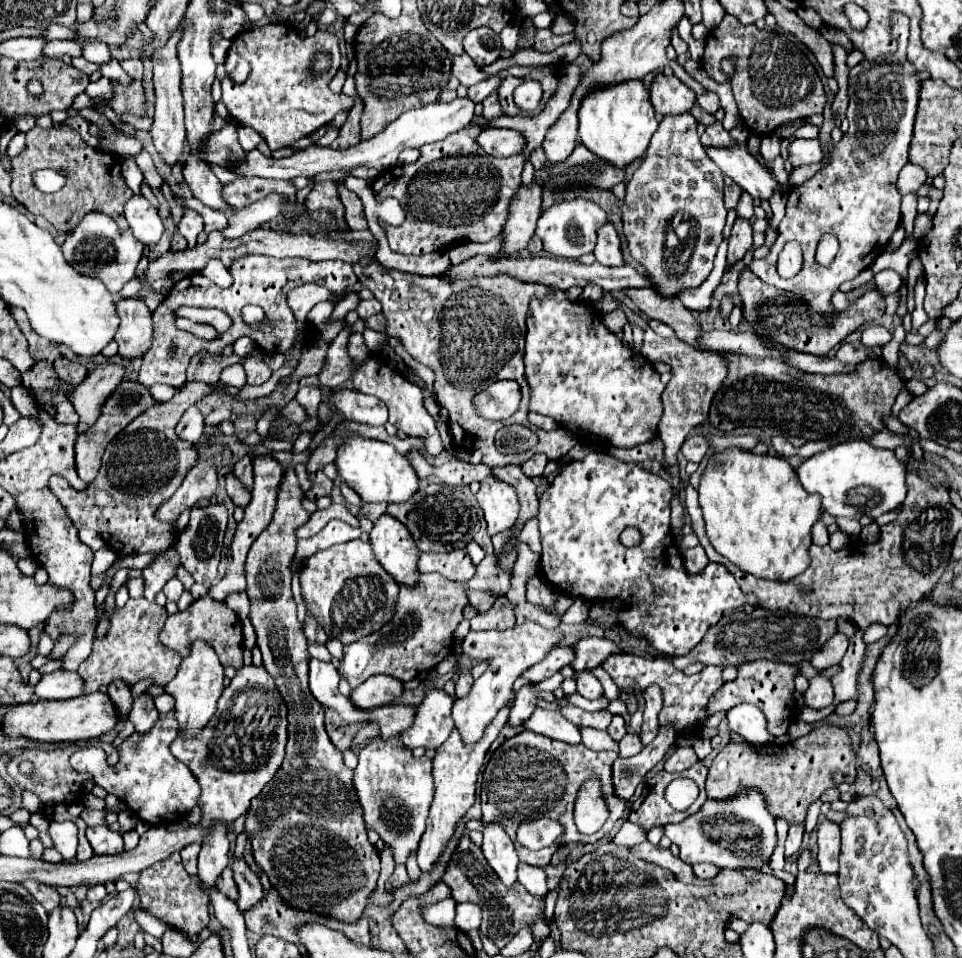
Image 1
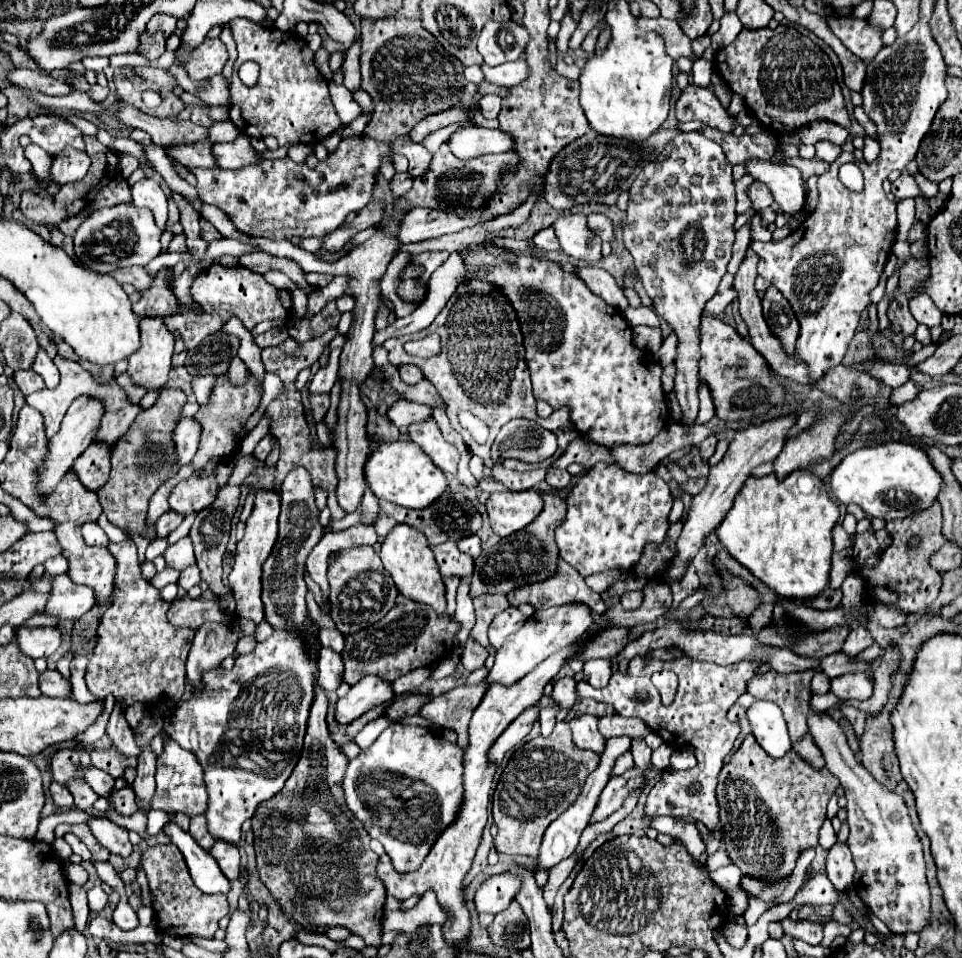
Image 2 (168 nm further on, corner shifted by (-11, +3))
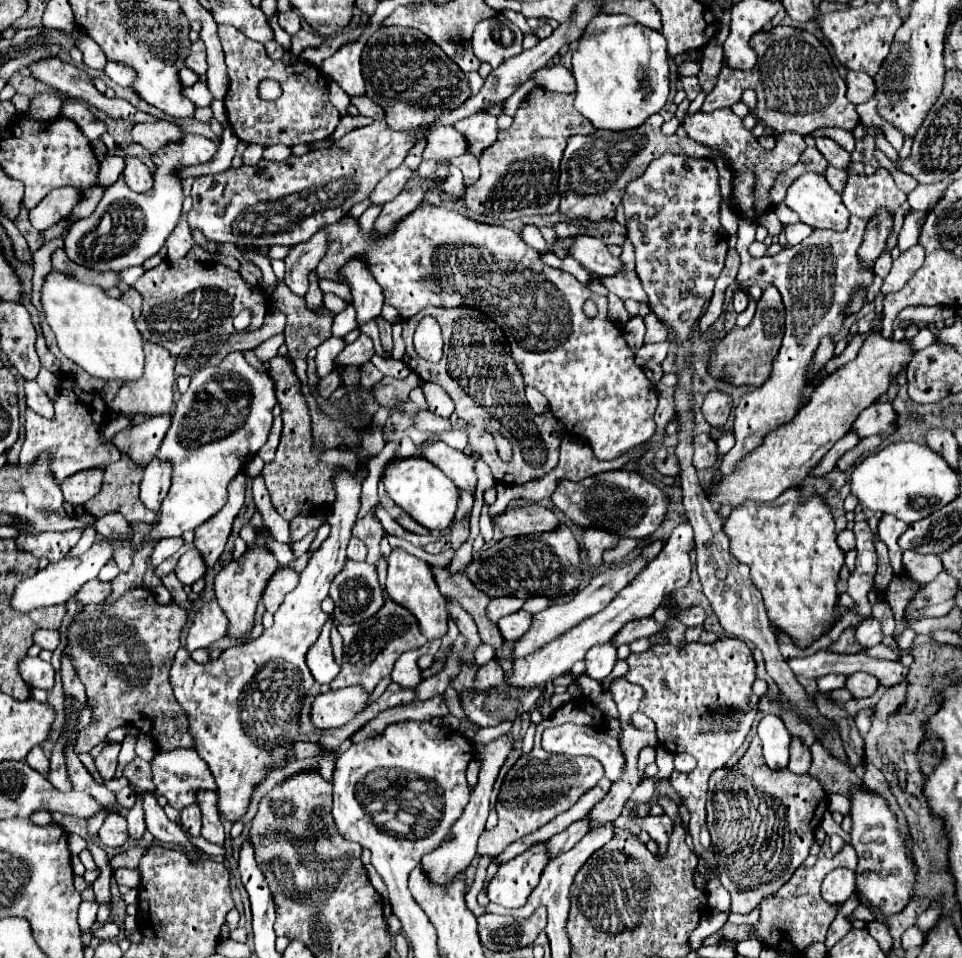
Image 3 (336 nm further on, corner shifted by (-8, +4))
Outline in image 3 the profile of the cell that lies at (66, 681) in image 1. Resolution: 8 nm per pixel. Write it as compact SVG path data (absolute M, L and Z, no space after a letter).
M24 658L20 662L20 676L30 688L40 688L40 690L52 690L54 686L54 668L50 662L44 662L40 658Z

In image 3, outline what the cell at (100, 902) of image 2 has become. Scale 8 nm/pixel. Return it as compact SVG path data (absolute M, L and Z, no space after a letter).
M82 900L80 914L78 914L78 924L84 932L88 932L94 926L96 912L98 912L98 902L96 900Z

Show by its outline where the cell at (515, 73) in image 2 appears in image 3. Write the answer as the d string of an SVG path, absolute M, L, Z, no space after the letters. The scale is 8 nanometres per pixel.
M562 64L544 66L538 70L538 74L532 74L530 80L534 80L540 88L552 90L552 92L574 92L576 82L570 70L566 70Z

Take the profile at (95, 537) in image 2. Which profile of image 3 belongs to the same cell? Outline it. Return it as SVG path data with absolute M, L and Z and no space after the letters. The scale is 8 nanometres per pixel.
M82 530L42 532L38 536L18 536L16 546L22 552L30 552L32 556L42 556L42 558L48 558L50 562L58 562L80 540L80 536L82 536Z

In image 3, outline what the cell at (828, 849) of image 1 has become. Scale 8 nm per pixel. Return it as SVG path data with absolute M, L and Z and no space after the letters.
M836 868L826 874L822 882L822 896L830 904L844 904L854 894L854 872L848 868Z

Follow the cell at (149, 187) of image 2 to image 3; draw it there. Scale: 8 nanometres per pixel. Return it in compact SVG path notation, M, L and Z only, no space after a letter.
M126 156L124 160L126 160L126 166L122 170L122 178L126 180L128 188L134 190L136 194L144 194L146 190L150 190L150 186L154 186L154 178L148 166L138 158L130 158L130 156Z

